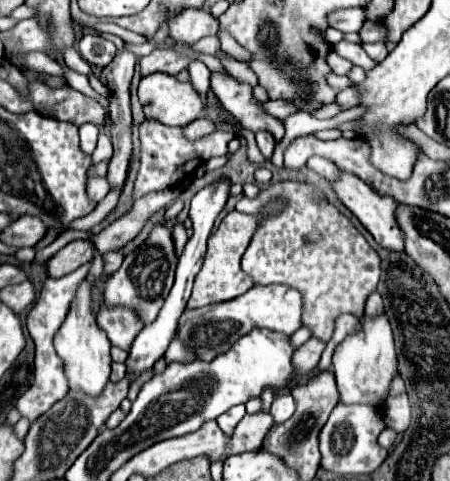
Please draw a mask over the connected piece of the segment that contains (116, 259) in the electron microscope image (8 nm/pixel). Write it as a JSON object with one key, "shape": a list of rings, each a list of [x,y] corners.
{"shape":[[[111,251],[111,253],[105,253],[103,259],[105,259],[105,279],[107,279],[113,271],[117,271],[121,267],[123,253],[121,251]]]}

